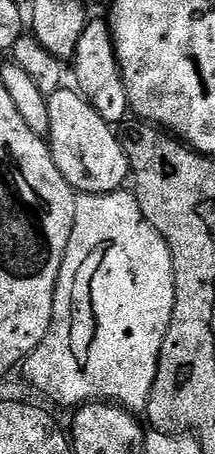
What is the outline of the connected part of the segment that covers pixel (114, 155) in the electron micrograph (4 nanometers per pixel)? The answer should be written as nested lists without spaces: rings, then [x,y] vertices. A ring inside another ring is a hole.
[[[63,88],[52,92],[46,103],[50,129],[48,145],[56,168],[60,168],[60,176],[64,176],[78,194],[113,194],[115,190],[123,189],[131,177],[130,161],[115,127],[92,108],[77,89]]]

